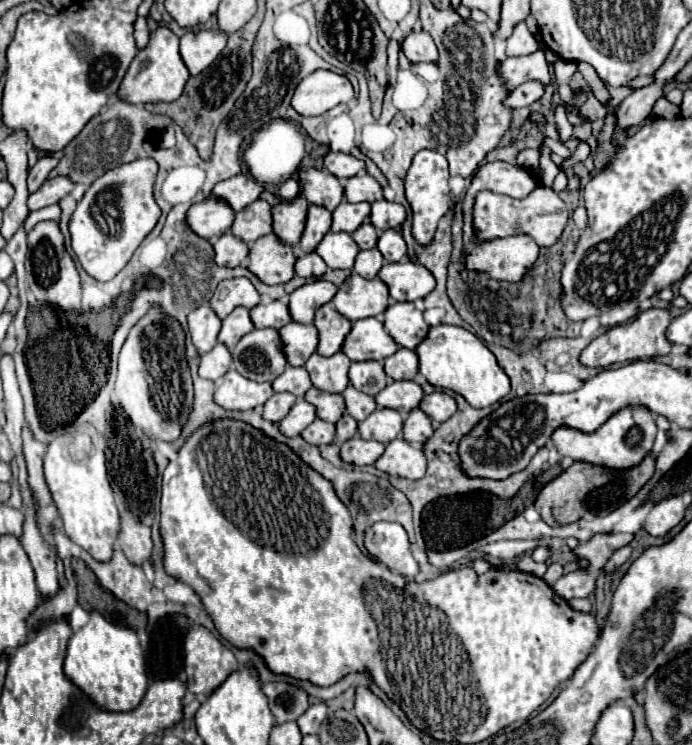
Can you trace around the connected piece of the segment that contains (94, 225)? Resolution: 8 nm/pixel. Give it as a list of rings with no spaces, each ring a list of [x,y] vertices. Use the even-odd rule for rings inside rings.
[[[137,158],[129,164],[111,168],[89,186],[83,200],[77,204],[69,224],[71,248],[93,278],[111,280],[157,224],[161,216],[161,208],[153,198],[157,168],[153,158]]]

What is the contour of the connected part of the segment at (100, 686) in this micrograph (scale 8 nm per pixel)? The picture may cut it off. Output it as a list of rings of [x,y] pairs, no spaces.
[[[97,610],[91,612],[89,622],[79,628],[77,632],[71,634],[69,644],[67,644],[67,654],[65,654],[65,674],[69,676],[69,680],[73,680],[87,696],[91,696],[91,700],[95,704],[99,704],[103,710],[111,710],[111,712],[127,712],[139,706],[139,702],[145,696],[145,690],[149,686],[147,676],[147,661],[145,655],[150,650],[144,652],[139,646],[139,638],[135,634],[133,628],[127,626],[119,626],[113,624],[109,620],[105,620]]]

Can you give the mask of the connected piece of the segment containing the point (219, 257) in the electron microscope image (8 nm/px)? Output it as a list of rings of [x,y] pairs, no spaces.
[[[225,232],[217,242],[215,242],[215,262],[221,266],[241,266],[243,260],[249,254],[249,246],[247,242],[243,242],[241,238],[233,236],[231,232]]]

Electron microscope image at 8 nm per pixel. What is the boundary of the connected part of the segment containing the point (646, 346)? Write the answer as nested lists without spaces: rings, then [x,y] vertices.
[[[649,308],[645,312],[639,312],[637,318],[625,324],[617,324],[609,328],[605,334],[595,338],[583,352],[581,352],[581,364],[591,368],[605,368],[615,362],[627,362],[627,360],[649,360],[661,354],[671,352],[671,342],[665,336],[665,330],[671,322],[671,314],[667,308]]]

